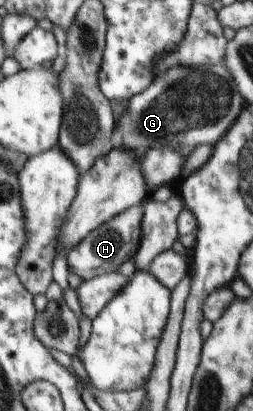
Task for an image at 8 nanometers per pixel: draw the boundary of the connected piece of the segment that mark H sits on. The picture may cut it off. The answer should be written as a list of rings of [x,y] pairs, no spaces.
[[[144,203],[130,207],[91,231],[76,247],[68,250],[67,264],[70,273],[84,280],[102,277],[114,273],[125,261],[133,259],[141,243],[141,223],[144,215]]]

